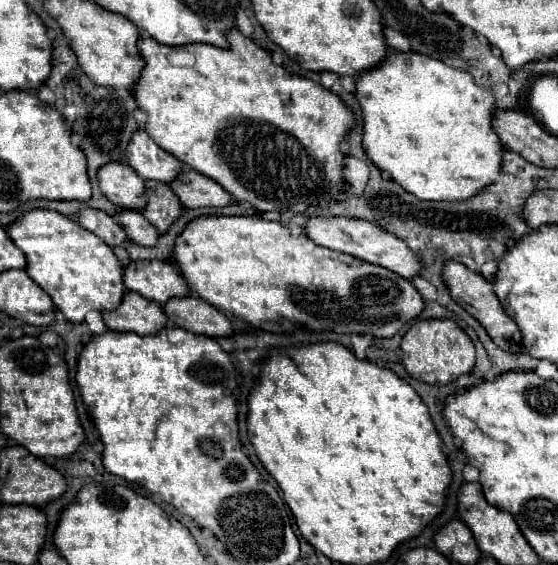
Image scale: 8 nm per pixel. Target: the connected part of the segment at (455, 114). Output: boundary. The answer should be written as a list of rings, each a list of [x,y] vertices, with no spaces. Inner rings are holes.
[[[388,49],[388,55],[372,69],[360,71],[356,75],[356,91],[354,97],[360,103],[360,111],[362,111],[362,119],[364,119],[364,133],[362,133],[362,147],[368,155],[368,159],[386,175],[390,175],[390,179],[394,179],[396,183],[400,183],[408,193],[416,195],[418,199],[428,199],[428,201],[462,201],[468,199],[472,195],[476,195],[482,187],[490,185],[492,181],[498,179],[500,175],[500,163],[502,163],[502,151],[504,145],[500,143],[498,135],[492,131],[490,119],[492,119],[492,111],[494,111],[494,99],[492,93],[488,93],[486,89],[478,87],[472,79],[470,73],[450,67],[438,59],[420,55],[416,51],[396,51],[396,49]]]

